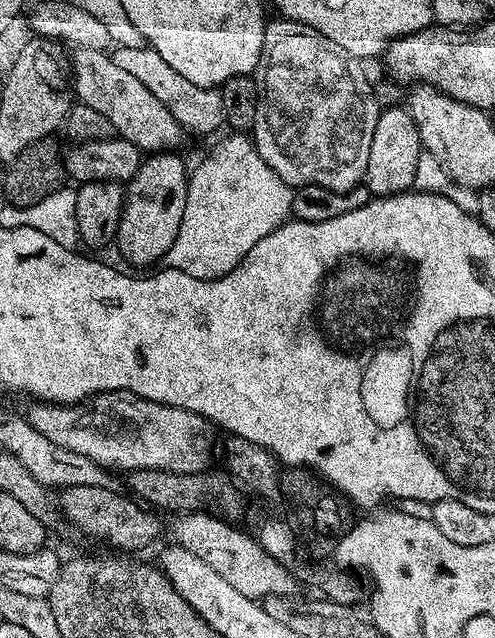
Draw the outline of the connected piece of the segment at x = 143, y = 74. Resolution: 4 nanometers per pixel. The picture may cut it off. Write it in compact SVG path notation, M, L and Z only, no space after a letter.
M117 46L112 49L111 55L115 66L119 66L122 70L127 70L127 74L139 78L139 82L143 82L143 86L147 86L147 90L151 90L151 94L155 94L155 98L159 98L159 102L163 102L163 106L167 106L167 110L171 110L171 114L179 121L182 128L190 133L213 132L217 127L225 124L223 98L220 91L217 88L195 86L195 82L183 78L183 74L171 70L171 66L167 66L167 62L163 62L163 58L159 58L155 49L148 46L144 48Z

